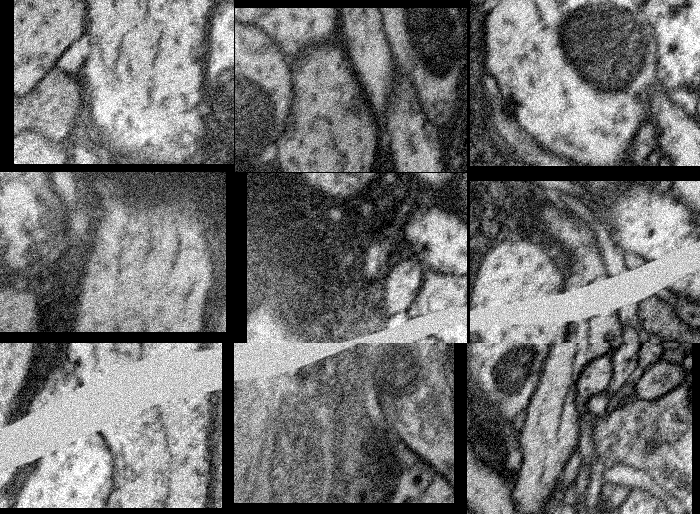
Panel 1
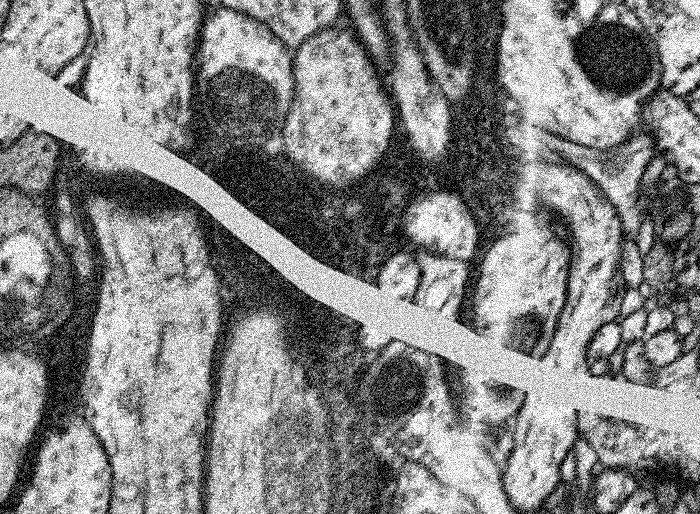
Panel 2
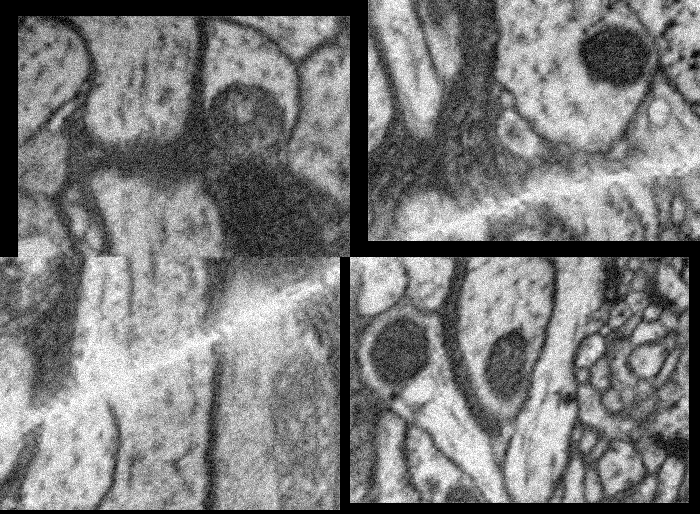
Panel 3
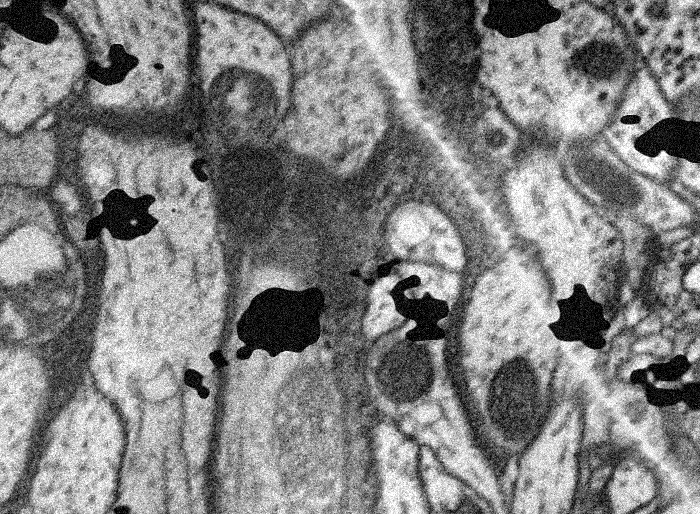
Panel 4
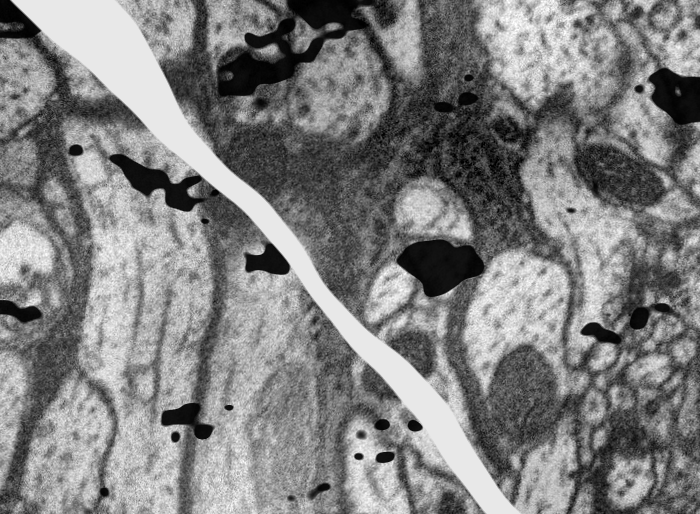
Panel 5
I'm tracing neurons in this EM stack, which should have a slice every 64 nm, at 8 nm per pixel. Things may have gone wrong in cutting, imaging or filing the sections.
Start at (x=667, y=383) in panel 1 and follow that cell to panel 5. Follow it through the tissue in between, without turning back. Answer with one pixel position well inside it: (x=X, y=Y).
(x=653, y=370)

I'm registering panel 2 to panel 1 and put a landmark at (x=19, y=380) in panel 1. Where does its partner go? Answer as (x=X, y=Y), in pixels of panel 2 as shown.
(x=31, y=433)

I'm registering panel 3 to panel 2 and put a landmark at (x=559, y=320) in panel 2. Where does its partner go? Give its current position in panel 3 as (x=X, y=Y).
(x=548, y=328)

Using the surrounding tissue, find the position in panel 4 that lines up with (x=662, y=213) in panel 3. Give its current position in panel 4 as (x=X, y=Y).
(x=632, y=226)

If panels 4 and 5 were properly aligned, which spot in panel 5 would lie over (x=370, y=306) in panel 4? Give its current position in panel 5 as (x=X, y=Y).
(x=374, y=292)

